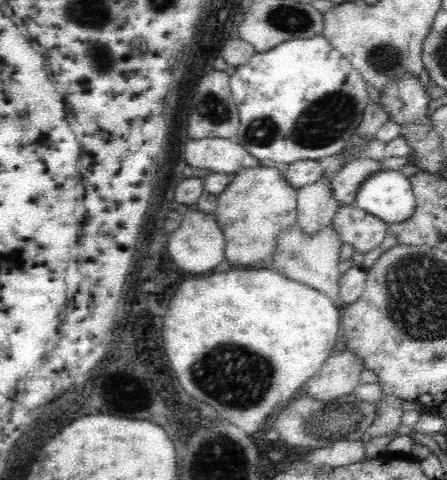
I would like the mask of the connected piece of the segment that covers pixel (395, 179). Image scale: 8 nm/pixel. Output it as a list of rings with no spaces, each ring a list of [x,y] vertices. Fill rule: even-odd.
[[[385,168],[362,182],[353,204],[376,215],[388,227],[395,227],[412,217],[416,197],[410,178],[400,170]]]

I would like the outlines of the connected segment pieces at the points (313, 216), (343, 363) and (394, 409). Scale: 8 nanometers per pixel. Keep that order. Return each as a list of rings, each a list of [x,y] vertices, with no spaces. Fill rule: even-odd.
[[[344,153],[333,154],[318,160],[323,175],[312,184],[297,188],[297,222],[302,233],[314,234],[331,223],[338,210],[338,199],[334,196],[330,180],[346,164]]]
[[[334,351],[320,370],[302,384],[296,395],[310,396],[322,403],[334,401],[348,395],[358,386],[362,370],[364,359],[354,351]]]
[[[394,394],[383,396],[380,404],[377,406],[378,417],[372,421],[372,425],[367,431],[368,434],[371,435],[372,438],[375,438],[395,433],[402,424],[404,402],[404,400],[401,400]]]

